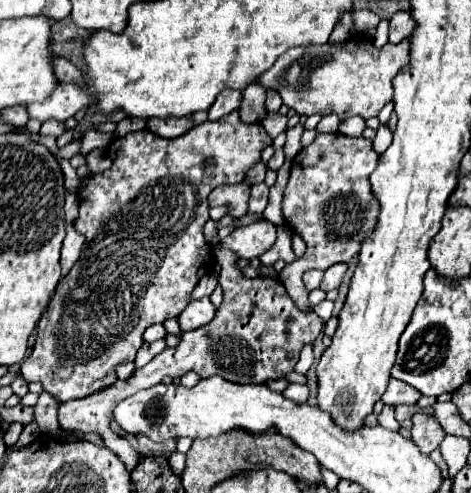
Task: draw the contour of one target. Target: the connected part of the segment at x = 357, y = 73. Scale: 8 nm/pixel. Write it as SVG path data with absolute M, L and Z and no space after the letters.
M356 34L354 38L322 46L292 48L286 56L280 56L274 66L258 78L264 88L274 88L280 92L286 106L294 108L298 114L338 114L340 120L352 116L378 116L378 112L392 102L392 78L408 66L408 38L400 44L384 44L376 48L372 38Z

